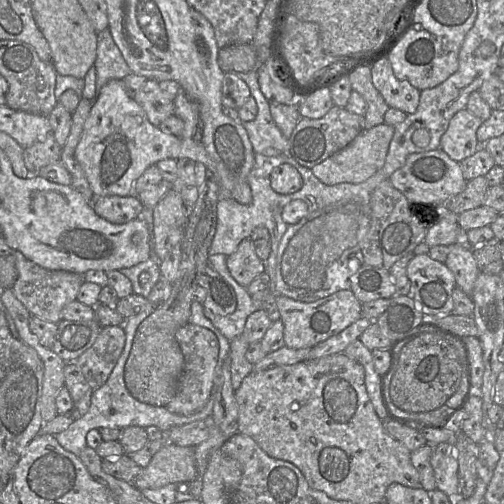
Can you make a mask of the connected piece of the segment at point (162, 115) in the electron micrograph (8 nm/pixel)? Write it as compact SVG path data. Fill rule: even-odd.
M146 80L133 98L145 111L149 122L159 126L174 114L174 97L159 87L156 80Z

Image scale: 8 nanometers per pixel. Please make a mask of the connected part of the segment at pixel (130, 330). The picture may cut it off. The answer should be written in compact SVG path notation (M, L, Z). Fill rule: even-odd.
M161 277L160 280L156 283L156 285L152 288L150 294L147 297L147 299L151 303L148 304L145 311L140 312L137 315L131 316L125 320L125 323L123 324L123 329L125 331L125 336L126 336L125 345L108 380L101 387L94 389L91 395L91 403L88 411L81 418L74 421L66 430L54 435L56 440L64 449L74 453L76 456L79 457L81 451L87 446L86 435L91 429L100 429L100 428L124 429L129 426L140 426L146 428L148 426L153 425L158 427L162 431L169 431L171 428L175 426L182 426L195 421L205 420L209 416L213 421L212 412L213 412L214 401L216 398L217 390L222 382L223 364L226 359L229 359L230 341L224 335L222 335L222 333L215 326L213 326L212 322L204 314L203 304L196 300L193 300L191 303L191 316L189 322L209 329L216 335L219 341L219 355L214 372L213 387L212 387L210 398L207 401L206 405L196 413L190 415L178 415L171 413L165 406L154 406L151 404L142 403L138 401L130 394L130 392L128 391L125 385L124 368L132 348L133 339L136 330L140 325L140 323L155 310L157 305L163 303L169 298L171 292L172 292L172 283L168 282L167 280Z

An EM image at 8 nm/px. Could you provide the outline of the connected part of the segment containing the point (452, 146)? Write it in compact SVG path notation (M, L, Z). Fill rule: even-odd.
M467 108L461 109L451 118L441 137L440 148L458 163L472 156L482 146L476 135L482 123L483 120Z

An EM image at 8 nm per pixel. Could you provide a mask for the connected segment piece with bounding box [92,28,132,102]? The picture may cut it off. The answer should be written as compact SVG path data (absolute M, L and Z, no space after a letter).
M109 28L97 34L96 59L93 66L96 69L96 94L93 102L109 80L122 80L132 72L115 44Z

